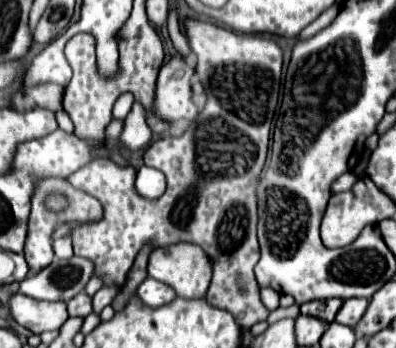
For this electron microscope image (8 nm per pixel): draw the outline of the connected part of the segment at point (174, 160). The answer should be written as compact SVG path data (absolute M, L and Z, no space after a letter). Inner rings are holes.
M187 20L187 40L191 50L197 56L197 74L201 82L207 86L207 104L199 112L199 118L185 130L179 138L161 138L153 142L147 152L147 166L153 166L165 172L167 190L161 198L147 200L137 194L134 182L136 170L132 166L120 167L110 158L96 159L83 166L67 180L81 188L83 192L94 195L105 210L103 220L97 224L85 224L71 232L75 256L87 258L95 266L95 276L103 280L105 288L123 288L127 280L127 272L133 266L137 254L145 244L153 244L151 248L165 248L177 242L191 242L205 250L205 254L213 260L213 280L211 290L207 292L207 302L211 306L229 310L237 324L249 330L253 324L263 322L269 316L269 310L263 306L259 298L259 284L255 280L253 268L259 260L259 244L257 244L257 206L255 206L255 186L259 182L259 172L267 158L269 148L269 130L271 120L277 106L277 96L281 88L281 70L283 70L283 50L272 37L262 35L237 34L227 28ZM235 166L235 174L227 168ZM239 284L245 292L239 290Z

